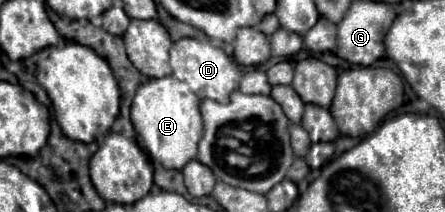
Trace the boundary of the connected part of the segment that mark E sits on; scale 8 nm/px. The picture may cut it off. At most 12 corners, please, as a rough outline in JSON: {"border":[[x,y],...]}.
{"border":[[175,77],[139,85],[131,123],[165,169],[203,137],[199,99]]}

